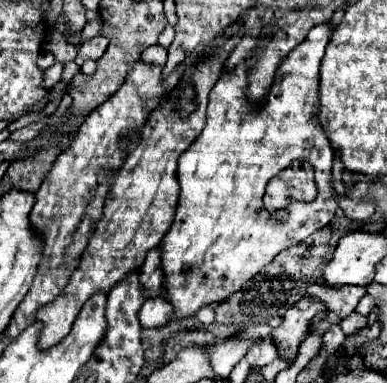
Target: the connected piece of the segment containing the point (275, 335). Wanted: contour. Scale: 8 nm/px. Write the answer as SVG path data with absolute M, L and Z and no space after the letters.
M304 297L286 311L284 323L272 331L272 339L278 341L280 357L284 357L284 359L296 357L300 341L308 335L310 319L326 309L328 307L324 301L320 301L316 297Z

